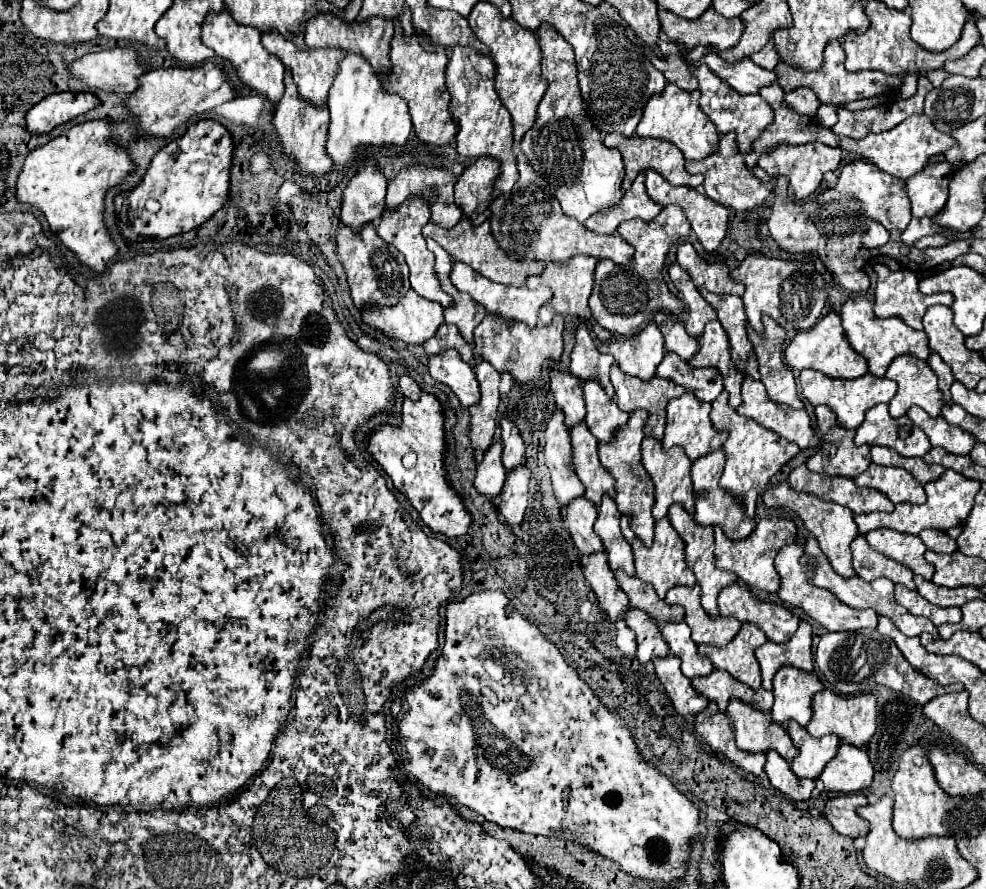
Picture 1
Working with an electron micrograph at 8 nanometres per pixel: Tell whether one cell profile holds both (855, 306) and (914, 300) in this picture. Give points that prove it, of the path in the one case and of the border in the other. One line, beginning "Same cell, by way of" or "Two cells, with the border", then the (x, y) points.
Two cells, with the border (875, 265), (873, 266), (877, 273), (877, 286), (874, 287), (873, 295), (875, 314), (882, 319), (901, 319), (907, 326), (922, 331)

